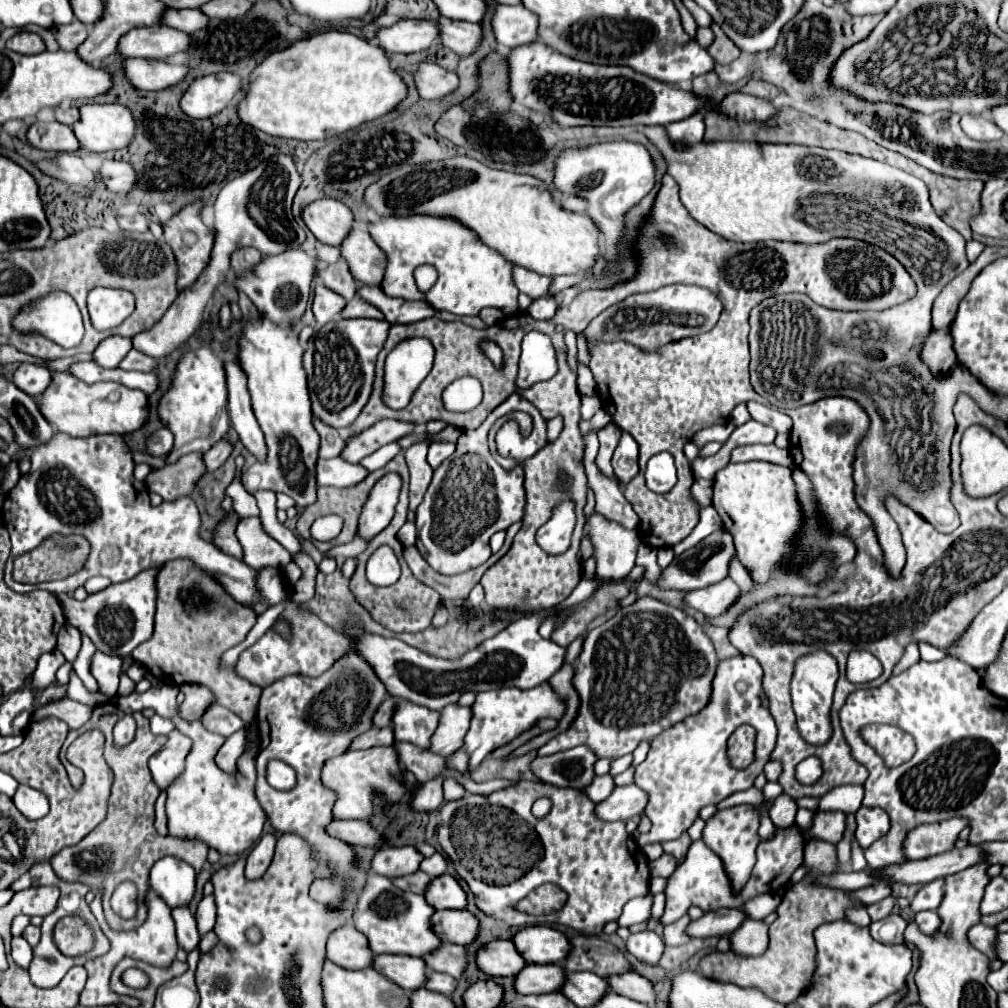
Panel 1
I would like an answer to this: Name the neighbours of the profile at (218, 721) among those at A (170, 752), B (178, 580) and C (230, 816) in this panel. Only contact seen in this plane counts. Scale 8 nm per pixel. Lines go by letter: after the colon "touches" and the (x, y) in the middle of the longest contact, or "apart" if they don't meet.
A: apart
B: touches (232, 712)
C: touches (212, 731)

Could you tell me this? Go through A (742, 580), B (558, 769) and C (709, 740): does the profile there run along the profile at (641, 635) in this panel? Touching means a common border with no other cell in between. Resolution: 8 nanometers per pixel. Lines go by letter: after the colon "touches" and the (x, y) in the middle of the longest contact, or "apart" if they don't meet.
A: apart
B: touches (569, 749)
C: touches (696, 713)

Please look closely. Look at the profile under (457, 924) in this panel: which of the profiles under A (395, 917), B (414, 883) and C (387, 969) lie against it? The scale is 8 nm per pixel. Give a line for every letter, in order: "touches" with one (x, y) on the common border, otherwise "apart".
A: touches (434, 929)
B: apart
C: apart

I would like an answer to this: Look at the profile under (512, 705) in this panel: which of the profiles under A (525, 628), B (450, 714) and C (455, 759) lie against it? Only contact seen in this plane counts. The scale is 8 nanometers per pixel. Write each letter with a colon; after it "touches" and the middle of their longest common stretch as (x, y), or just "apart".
A: touches (514, 686)
B: touches (469, 726)
C: touches (467, 758)

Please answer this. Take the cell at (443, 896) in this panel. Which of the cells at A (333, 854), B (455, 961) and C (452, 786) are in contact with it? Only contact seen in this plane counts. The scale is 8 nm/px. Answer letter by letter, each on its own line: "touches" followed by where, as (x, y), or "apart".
A: apart
B: apart
C: apart

